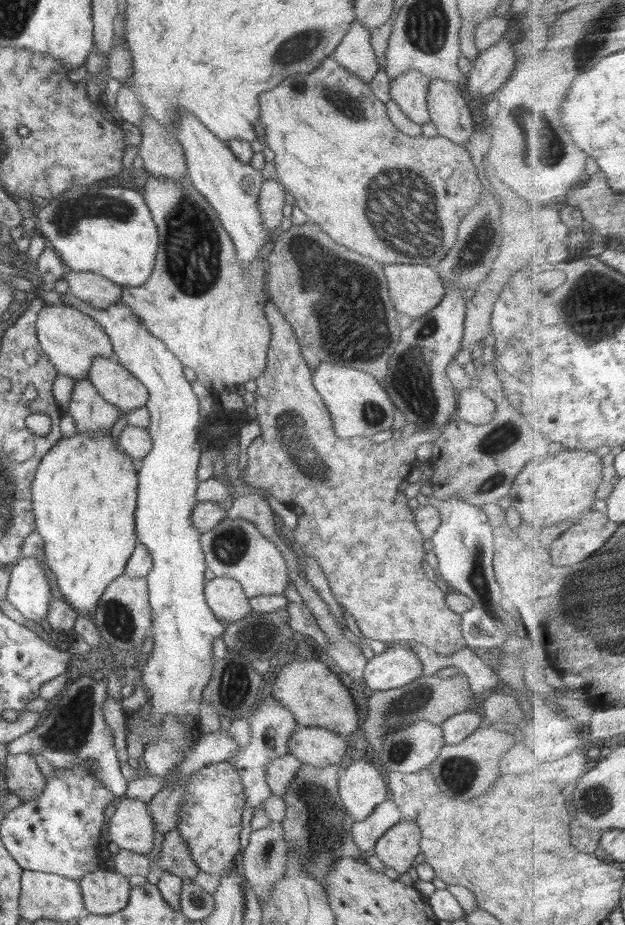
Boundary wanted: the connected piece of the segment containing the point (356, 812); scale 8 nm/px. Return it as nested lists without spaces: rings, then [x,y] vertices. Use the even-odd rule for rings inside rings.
[[[368,762],[348,766],[340,778],[340,798],[355,822],[366,820],[374,808],[386,800],[386,794],[387,782]]]

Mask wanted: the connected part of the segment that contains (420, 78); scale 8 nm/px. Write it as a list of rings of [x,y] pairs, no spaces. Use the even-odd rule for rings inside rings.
[[[409,70],[391,80],[391,99],[402,109],[402,112],[416,124],[430,122],[427,108],[427,96],[431,79],[418,70]]]

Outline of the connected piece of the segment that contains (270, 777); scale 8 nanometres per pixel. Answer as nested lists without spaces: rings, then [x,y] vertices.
[[[288,752],[276,760],[270,760],[266,767],[268,787],[273,794],[282,797],[290,788],[290,782],[294,780],[298,770],[302,768],[302,763]]]

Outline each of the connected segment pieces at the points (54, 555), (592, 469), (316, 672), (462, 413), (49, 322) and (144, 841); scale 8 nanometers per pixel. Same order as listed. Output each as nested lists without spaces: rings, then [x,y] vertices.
[[[77,432],[72,437],[63,436],[60,438],[46,454],[42,457],[40,464],[38,465],[34,480],[31,484],[31,506],[34,511],[35,531],[42,537],[44,541],[44,557],[46,566],[56,576],[56,582],[58,584],[58,590],[62,592],[66,604],[71,606],[72,610],[84,620],[91,620],[92,615],[96,612],[96,604],[102,593],[108,588],[108,585],[112,583],[112,580],[118,578],[120,575],[124,575],[126,564],[133,554],[136,546],[135,532],[135,511],[137,508],[137,487],[138,487],[138,474],[135,467],[136,462],[128,454],[124,454],[118,444],[114,444],[112,436],[104,436],[102,432],[98,432],[94,438],[84,434],[84,432]]]
[[[566,450],[558,456],[548,456],[544,464],[526,464],[512,484],[508,498],[524,522],[552,526],[586,512],[595,504],[600,485],[604,482],[602,456],[592,450]]]
[[[313,657],[298,660],[292,658],[288,666],[278,673],[272,686],[272,695],[282,707],[292,712],[300,725],[327,728],[350,738],[358,728],[358,716],[354,700],[348,689],[334,672]]]
[[[475,384],[457,392],[456,417],[463,422],[488,424],[495,414],[495,402],[488,398]]]
[[[47,304],[40,310],[36,321],[36,334],[42,350],[60,375],[67,376],[74,383],[86,380],[93,358],[102,356],[117,360],[110,344],[110,338],[100,324],[90,315],[80,312],[68,304]]]
[[[135,798],[117,801],[109,836],[120,848],[148,855],[154,846],[153,820],[148,804]]]

